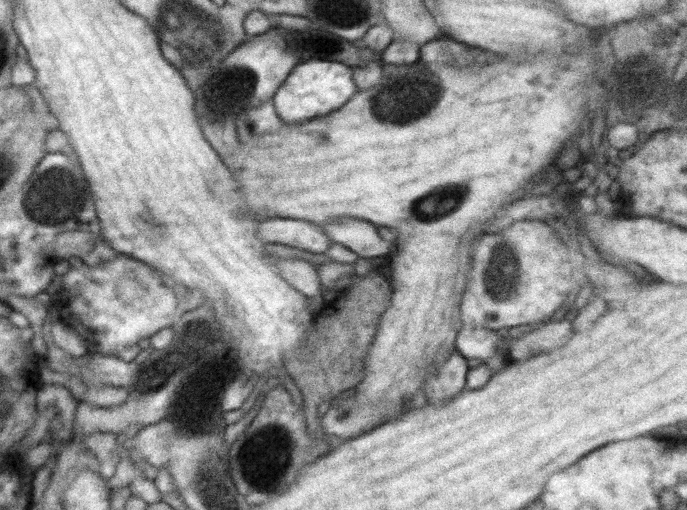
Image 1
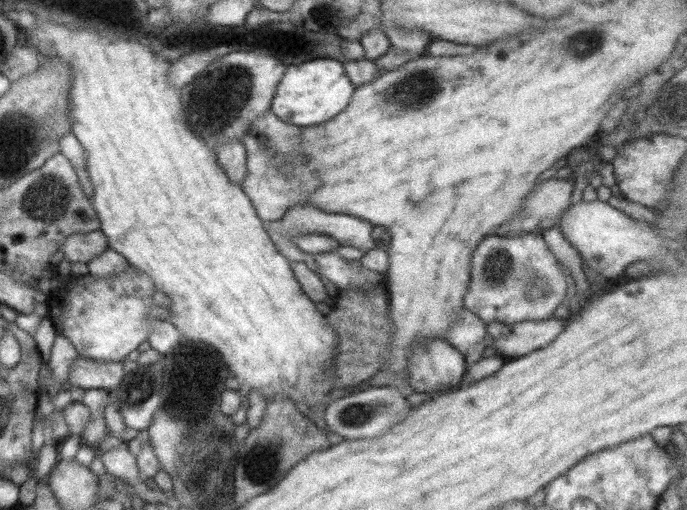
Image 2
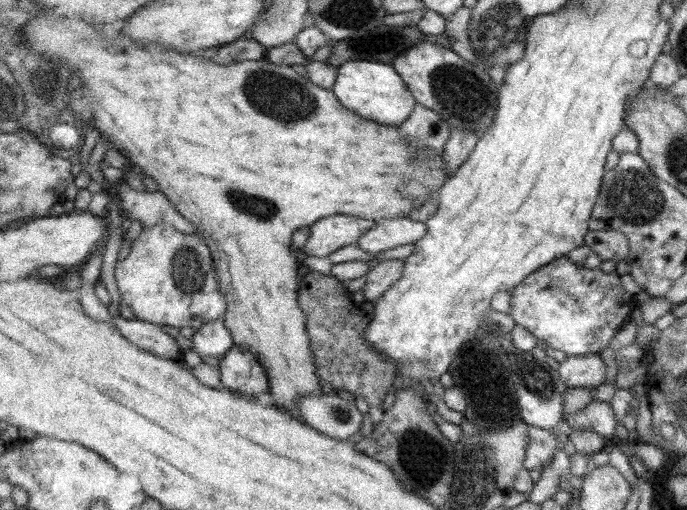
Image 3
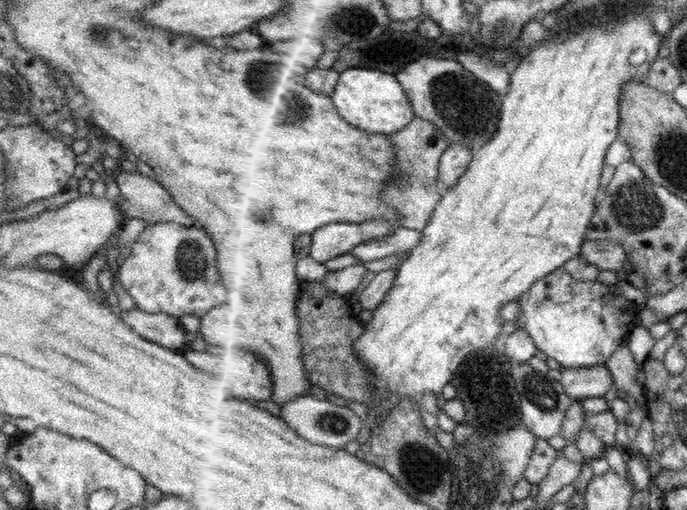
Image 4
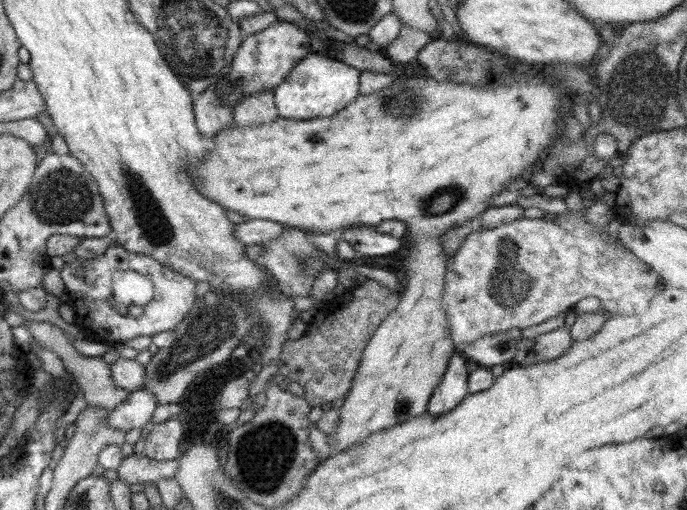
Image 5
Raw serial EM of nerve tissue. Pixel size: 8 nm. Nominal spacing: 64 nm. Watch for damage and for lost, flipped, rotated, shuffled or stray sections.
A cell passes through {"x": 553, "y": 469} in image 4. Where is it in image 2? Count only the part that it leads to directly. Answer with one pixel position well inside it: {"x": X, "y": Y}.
{"x": 118, "y": 461}

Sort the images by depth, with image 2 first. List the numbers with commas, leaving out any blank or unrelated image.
2, 4, 3, 1, 5

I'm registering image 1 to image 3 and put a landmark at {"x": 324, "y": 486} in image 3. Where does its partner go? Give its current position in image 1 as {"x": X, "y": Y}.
{"x": 362, "y": 486}

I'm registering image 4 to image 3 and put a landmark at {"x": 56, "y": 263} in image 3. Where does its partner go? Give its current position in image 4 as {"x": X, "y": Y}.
{"x": 58, "y": 255}

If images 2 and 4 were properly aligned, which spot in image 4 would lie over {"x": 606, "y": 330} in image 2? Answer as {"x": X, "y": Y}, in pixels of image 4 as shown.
{"x": 82, "y": 322}

